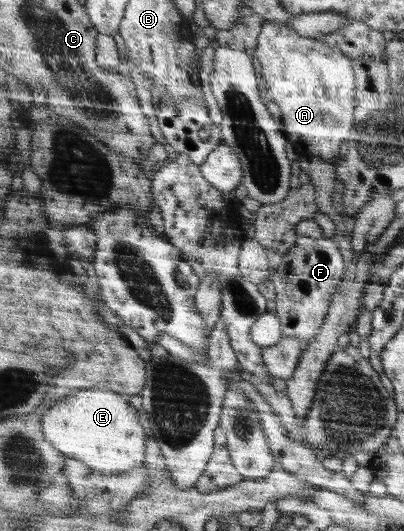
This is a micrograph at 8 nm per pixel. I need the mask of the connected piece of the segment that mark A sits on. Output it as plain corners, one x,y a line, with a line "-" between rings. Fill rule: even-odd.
267,20
267,24
263,24
262,33
258,39
258,48
255,53
263,67
262,76
259,77
261,97
264,98
264,101
266,100
266,103
269,101
276,103
281,110
283,133
285,133
285,137
287,137
287,141
289,141
289,143
287,143
287,157
289,157
289,160
300,161
302,158
307,157
309,159
316,158
325,160
326,162
335,163
335,161
339,159
339,155
341,155
341,147
345,147
343,143
349,139
349,136
351,136
351,129
355,127
355,111
358,109
358,93
355,93
355,89
359,91
358,78
356,77
356,65
351,60
351,57
342,53
342,50
339,47
333,48
315,38
302,37
290,24
270,22
269,20
-
297,137
305,143
305,145
303,145
303,149
307,149
307,145
309,145
307,153
303,153
303,149
299,149
299,145
295,145
295,143
297,143

